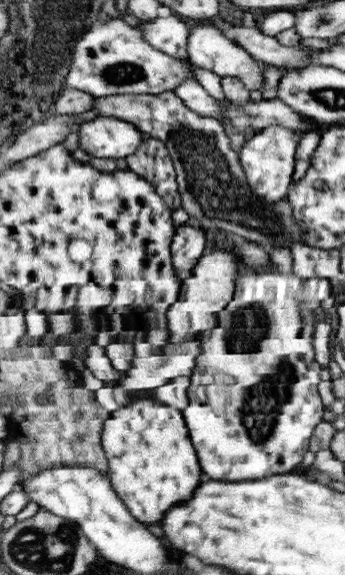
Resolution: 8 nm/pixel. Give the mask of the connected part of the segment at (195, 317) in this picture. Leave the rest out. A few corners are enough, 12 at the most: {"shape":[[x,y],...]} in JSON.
{"shape":[[232,251],[202,255],[168,311],[169,343],[211,330],[234,295]]}

